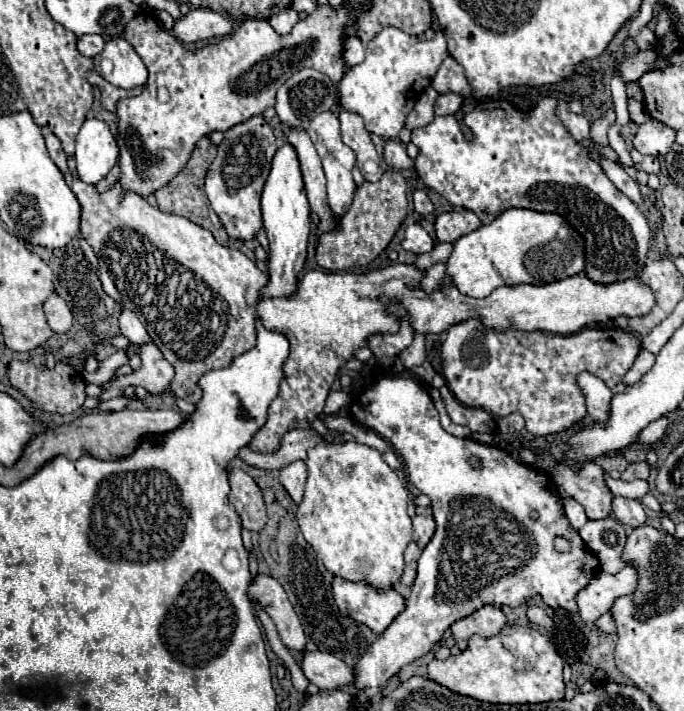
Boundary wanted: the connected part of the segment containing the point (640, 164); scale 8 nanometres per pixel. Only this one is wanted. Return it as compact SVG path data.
M631 149L629 153L631 153L631 159L633 159L633 167L635 167L635 169L643 169L645 173L659 173L661 165L659 165L659 161L657 161L655 157L651 157L651 155L641 155L641 153L635 151L635 149Z

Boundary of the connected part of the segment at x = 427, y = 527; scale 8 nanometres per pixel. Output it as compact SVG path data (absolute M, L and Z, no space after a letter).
M415 515L413 517L413 541L419 545L419 549L423 549L431 537L435 535L435 521L433 517L423 517L423 515Z

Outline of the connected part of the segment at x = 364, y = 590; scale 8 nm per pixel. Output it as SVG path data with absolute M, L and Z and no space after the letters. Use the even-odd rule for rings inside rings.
M333 577L331 585L339 611L371 627L375 633L383 633L405 609L405 599L393 587L379 591L365 581L347 581L343 577Z

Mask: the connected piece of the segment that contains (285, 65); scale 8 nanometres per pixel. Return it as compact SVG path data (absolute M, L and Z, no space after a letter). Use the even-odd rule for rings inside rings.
M319 5L311 15L301 19L293 31L285 37L277 35L269 21L243 21L235 33L227 35L219 43L209 43L203 49L191 51L185 49L185 45L175 39L169 31L163 29L163 39L159 35L159 25L151 13L139 13L135 15L123 33L123 37L135 47L139 57L143 59L145 67L149 69L149 81L147 91L141 91L135 97L127 97L117 101L117 145L119 145L119 185L123 193L139 193L141 197L155 195L155 191L163 189L163 185L169 185L175 179L175 173L187 165L191 159L191 149L195 149L197 141L213 131L227 131L229 127L243 123L251 119L253 115L263 113L267 107L275 105L275 93L283 81L287 81L295 71L299 71L303 65L313 67L333 79L337 83L345 73L345 63L341 57L341 37L343 33L355 33L355 27L349 23L347 9L333 11L329 5ZM165 87L169 91L167 101L157 99L157 91Z

